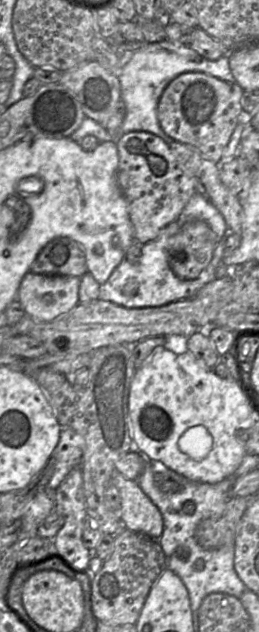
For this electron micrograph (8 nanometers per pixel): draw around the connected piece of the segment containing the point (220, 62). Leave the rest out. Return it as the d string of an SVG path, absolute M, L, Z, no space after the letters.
M168 40L146 43L133 52L131 60L122 68L119 76L121 101L126 107L126 115L121 125L121 133L144 131L154 134L169 145L173 140L162 130L157 107L166 86L178 75L186 72L199 72L225 82L235 82L229 67L228 56L211 61L201 57L189 46L172 43Z

